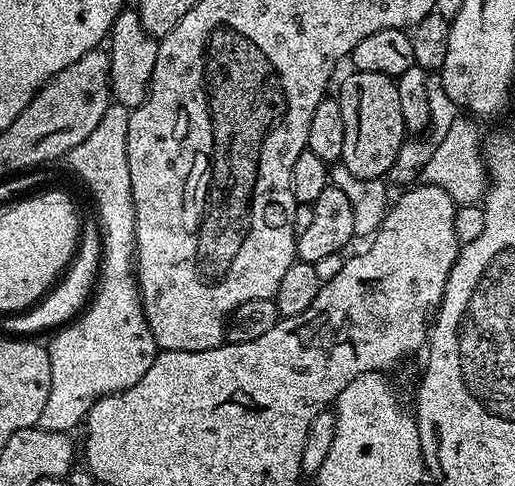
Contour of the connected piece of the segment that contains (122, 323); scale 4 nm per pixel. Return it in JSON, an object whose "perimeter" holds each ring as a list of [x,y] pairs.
{"perimeter":[[[115,102],[108,105],[108,109],[102,116],[101,122],[94,127],[89,135],[78,146],[74,146],[66,155],[67,162],[72,163],[72,168],[78,175],[84,179],[86,187],[92,191],[92,196],[96,199],[96,212],[98,217],[98,227],[102,233],[102,255],[100,258],[100,270],[98,273],[98,283],[94,288],[94,295],[91,297],[90,303],[73,319],[71,322],[63,325],[55,333],[56,336],[52,341],[47,341],[46,347],[50,354],[50,398],[46,398],[46,406],[42,409],[42,418],[39,427],[48,428],[51,432],[71,433],[72,428],[76,428],[85,423],[86,417],[90,409],[96,405],[96,402],[104,396],[108,396],[111,392],[125,392],[130,386],[134,386],[134,382],[138,382],[138,378],[142,378],[142,374],[146,374],[146,370],[150,370],[150,366],[154,362],[158,351],[154,342],[154,334],[150,334],[150,326],[146,322],[146,314],[142,310],[142,302],[140,301],[140,288],[136,284],[136,273],[134,271],[134,261],[136,258],[136,239],[134,238],[134,198],[130,190],[130,162],[126,162],[126,130],[128,129],[129,109],[126,109]]]}

